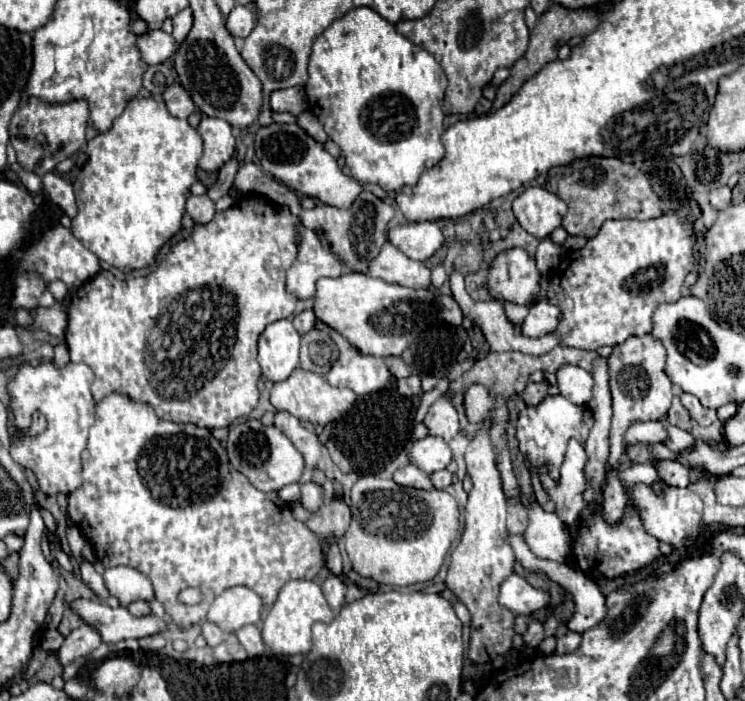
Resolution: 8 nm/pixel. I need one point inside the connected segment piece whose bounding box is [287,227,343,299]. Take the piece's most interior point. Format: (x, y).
(313, 261)

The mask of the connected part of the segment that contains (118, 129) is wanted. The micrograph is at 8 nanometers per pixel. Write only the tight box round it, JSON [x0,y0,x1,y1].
[71,95,203,273]

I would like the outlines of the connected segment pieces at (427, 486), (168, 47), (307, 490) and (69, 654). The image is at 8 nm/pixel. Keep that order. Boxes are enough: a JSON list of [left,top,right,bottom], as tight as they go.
[[393,465,433,491],[137,29,175,65],[301,483,321,513],[59,625,101,665]]

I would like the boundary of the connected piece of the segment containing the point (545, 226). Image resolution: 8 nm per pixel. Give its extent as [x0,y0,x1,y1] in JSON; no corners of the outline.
[513,187,567,239]

